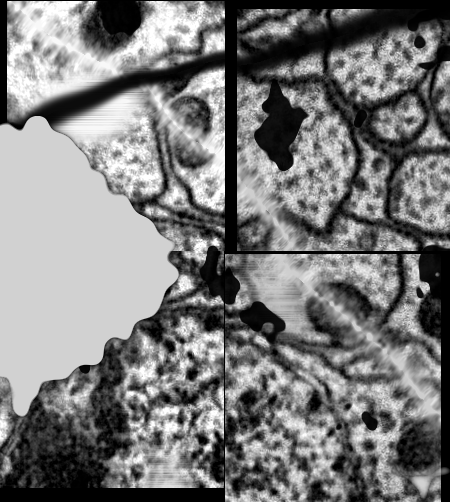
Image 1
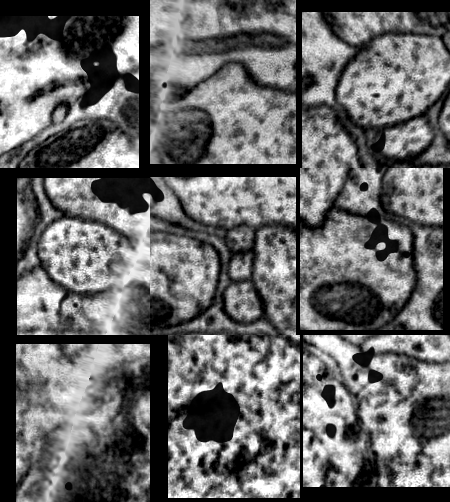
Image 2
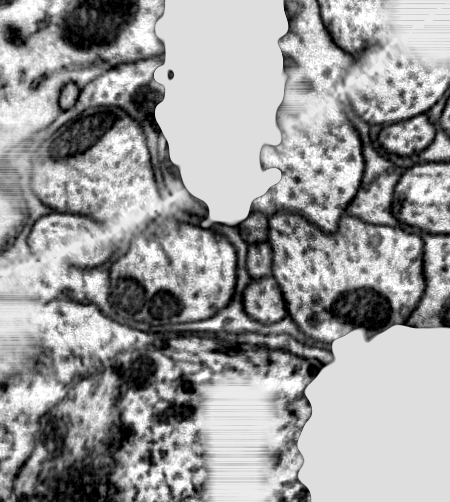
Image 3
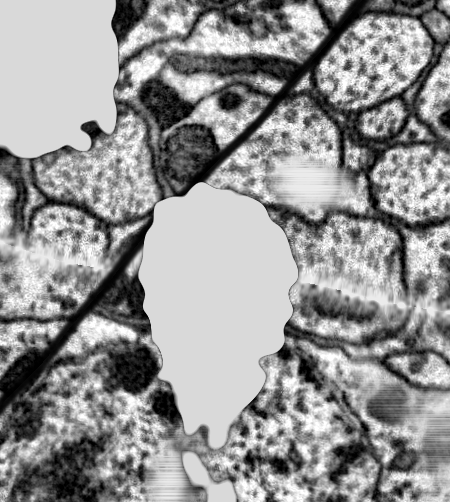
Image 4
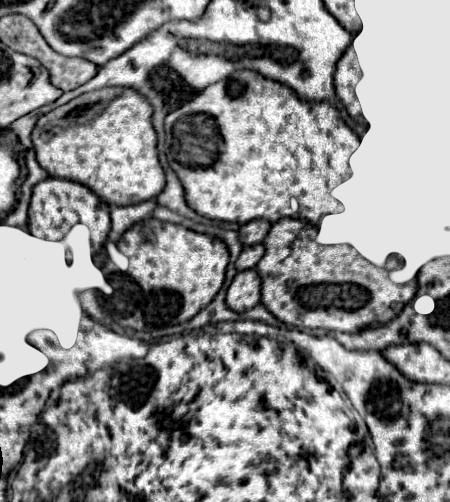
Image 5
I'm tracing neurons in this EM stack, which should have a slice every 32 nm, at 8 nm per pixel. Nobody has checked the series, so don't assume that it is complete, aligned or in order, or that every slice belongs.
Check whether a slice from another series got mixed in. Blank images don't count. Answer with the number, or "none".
none

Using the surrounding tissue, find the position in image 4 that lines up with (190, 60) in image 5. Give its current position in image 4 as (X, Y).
(182, 76)

